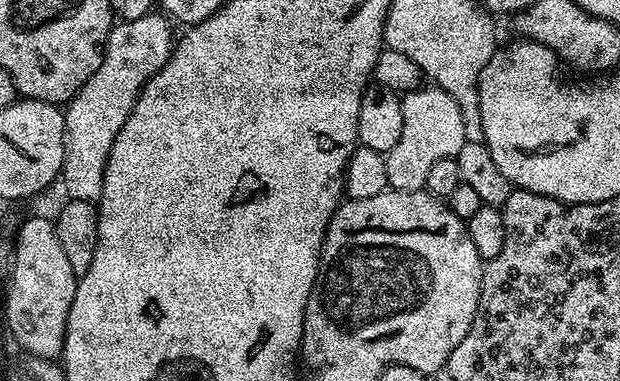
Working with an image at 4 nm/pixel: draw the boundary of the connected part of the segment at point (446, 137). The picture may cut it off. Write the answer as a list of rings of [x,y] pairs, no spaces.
[[[420,86],[402,97],[403,125],[401,126],[401,138],[393,150],[386,152],[387,157],[387,183],[396,192],[418,192],[426,189],[429,169],[441,162],[441,158],[456,157],[461,146],[468,141],[465,134],[465,122],[461,114],[461,106],[445,90],[434,86]]]

